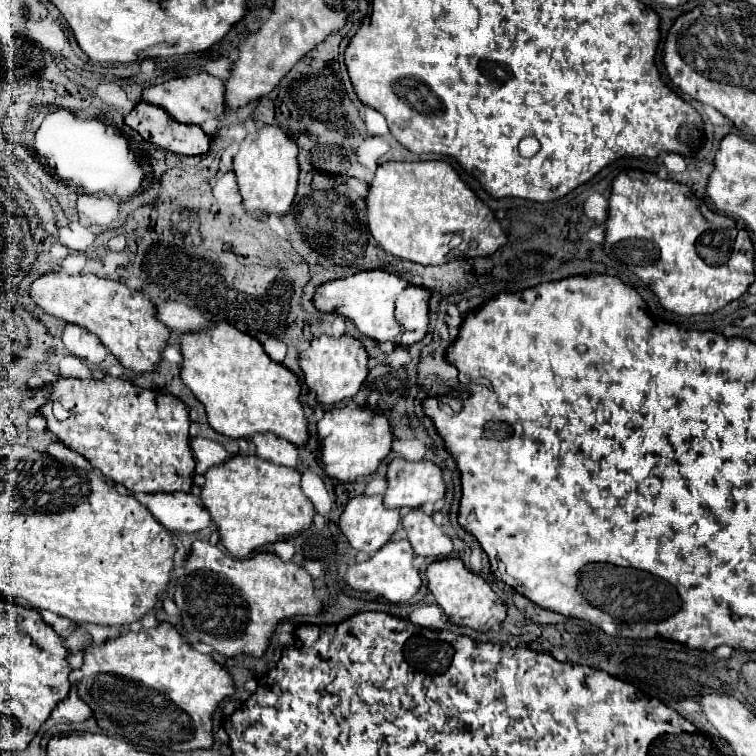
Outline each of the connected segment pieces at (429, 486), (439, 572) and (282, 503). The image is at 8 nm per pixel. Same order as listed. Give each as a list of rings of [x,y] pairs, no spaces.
[[[391,459],[387,465],[387,491],[383,505],[391,509],[417,509],[423,503],[439,501],[445,495],[445,481],[441,469],[431,461]]]
[[[453,557],[437,559],[437,561],[429,563],[425,575],[427,575],[429,591],[435,595],[435,601],[445,611],[445,615],[451,623],[461,625],[461,627],[471,627],[479,633],[485,633],[493,625],[497,625],[505,619],[505,615],[507,615],[505,603],[495,595],[491,585],[481,575],[471,573],[463,565],[461,559],[453,559]]]
[[[233,455],[229,457],[229,461],[225,461],[225,465],[213,465],[213,469],[205,473],[205,487],[201,487],[199,499],[203,507],[209,511],[211,521],[215,523],[221,535],[223,547],[233,557],[245,557],[253,549],[259,549],[267,543],[275,543],[277,539],[291,539],[309,527],[315,509],[313,503],[301,491],[299,481],[301,481],[299,471],[291,467],[273,465],[255,455]]]

